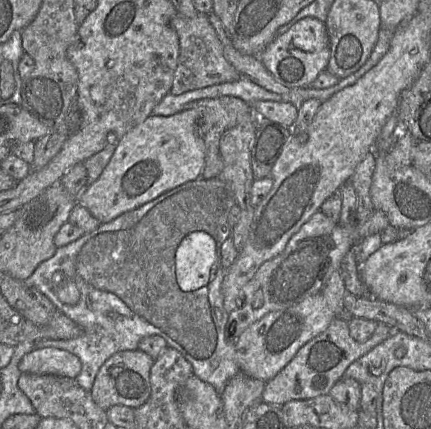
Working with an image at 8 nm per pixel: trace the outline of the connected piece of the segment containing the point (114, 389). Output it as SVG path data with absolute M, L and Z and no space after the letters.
M139 349L114 353L102 364L95 376L90 391L93 401L104 410L114 405L124 405L133 409L143 405L151 392L150 369L153 363L154 359Z

